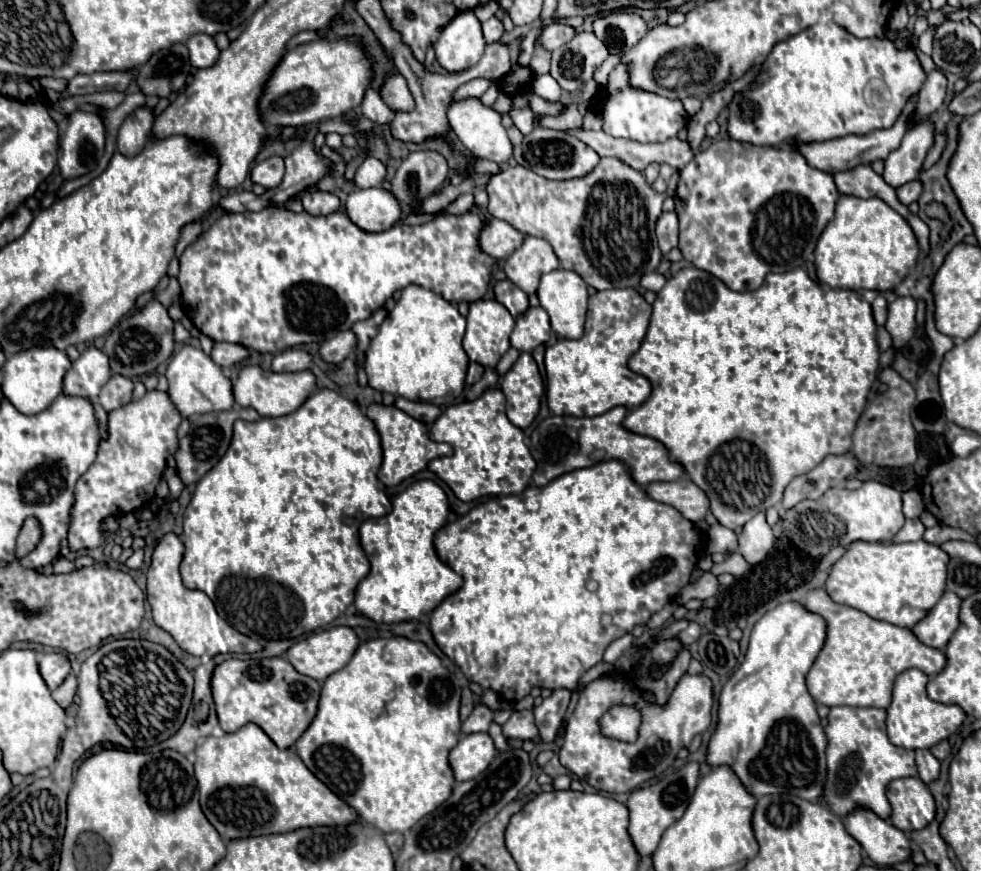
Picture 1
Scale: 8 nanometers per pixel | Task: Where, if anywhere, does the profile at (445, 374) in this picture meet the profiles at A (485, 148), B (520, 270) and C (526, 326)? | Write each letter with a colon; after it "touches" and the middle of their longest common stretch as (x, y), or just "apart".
A: apart
B: apart
C: apart

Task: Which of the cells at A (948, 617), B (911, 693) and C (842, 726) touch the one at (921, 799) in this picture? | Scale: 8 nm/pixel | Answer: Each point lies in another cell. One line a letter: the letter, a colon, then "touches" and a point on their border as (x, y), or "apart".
A: apart
B: apart
C: touches (886, 788)

